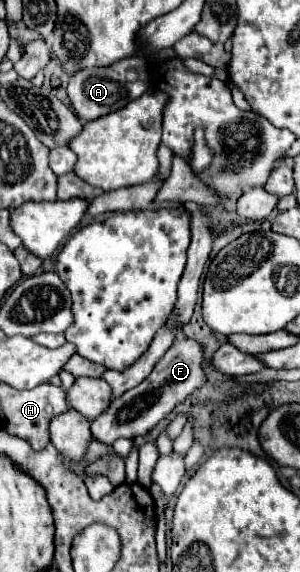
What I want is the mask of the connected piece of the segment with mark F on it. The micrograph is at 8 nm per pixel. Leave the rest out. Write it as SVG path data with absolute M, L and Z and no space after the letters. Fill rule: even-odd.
M179 332L173 346L155 364L153 372L133 390L127 390L121 398L111 402L111 406L91 422L93 436L105 444L113 444L117 438L135 438L147 434L175 406L185 402L185 398L191 392L199 390L205 382L207 376L203 372L203 346L197 340L187 338L183 332Z

